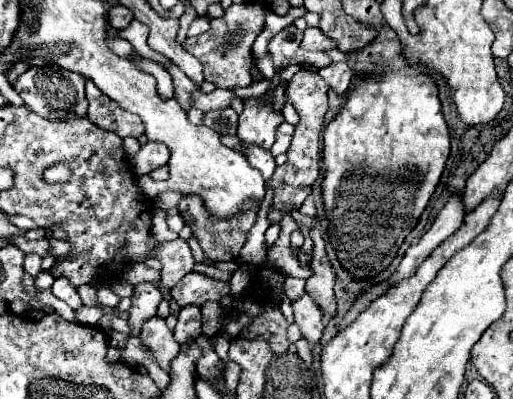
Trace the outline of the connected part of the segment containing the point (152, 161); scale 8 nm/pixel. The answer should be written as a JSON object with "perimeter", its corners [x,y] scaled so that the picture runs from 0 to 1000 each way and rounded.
{"perimeter":[[[287,356],[263,386],[255,411],[259,411],[267,441],[283,441],[298,421],[310,421],[310,416],[326,411],[326,401],[329,401],[329,376],[326,376],[322,361],[314,361],[314,356]]]}

